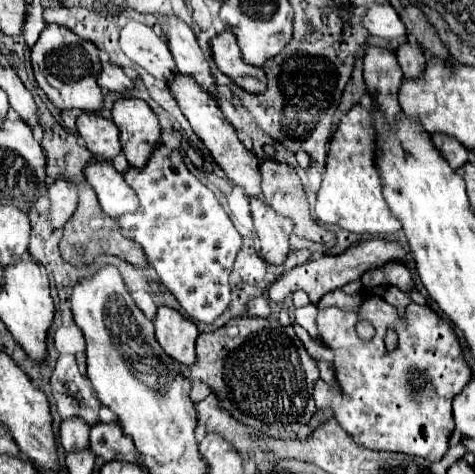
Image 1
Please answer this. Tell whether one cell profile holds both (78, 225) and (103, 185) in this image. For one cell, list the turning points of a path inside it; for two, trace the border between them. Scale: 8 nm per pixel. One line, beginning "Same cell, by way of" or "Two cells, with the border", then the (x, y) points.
Two cells, with the border (86, 183), (89, 183), (95, 191), (103, 212), (117, 220)

